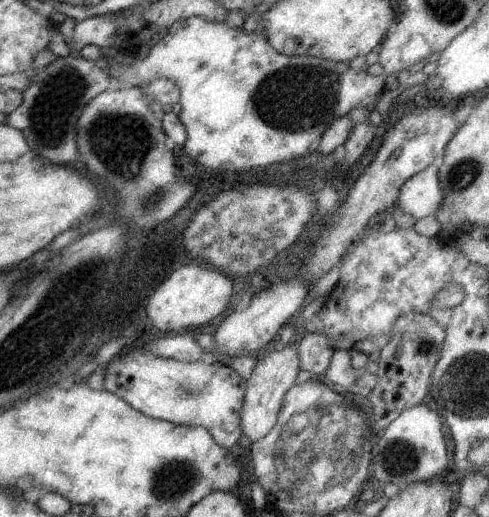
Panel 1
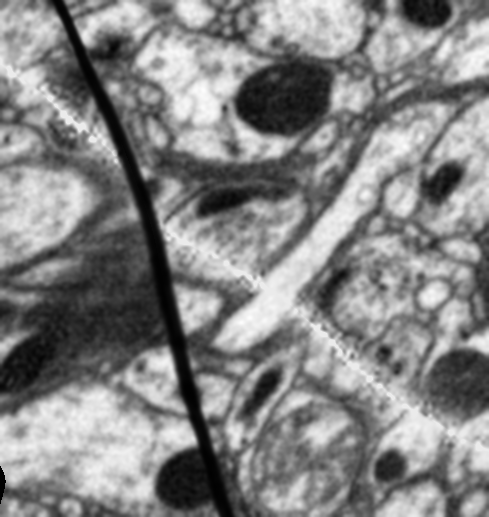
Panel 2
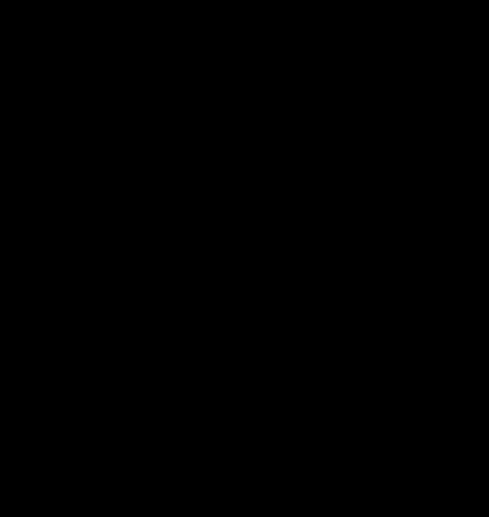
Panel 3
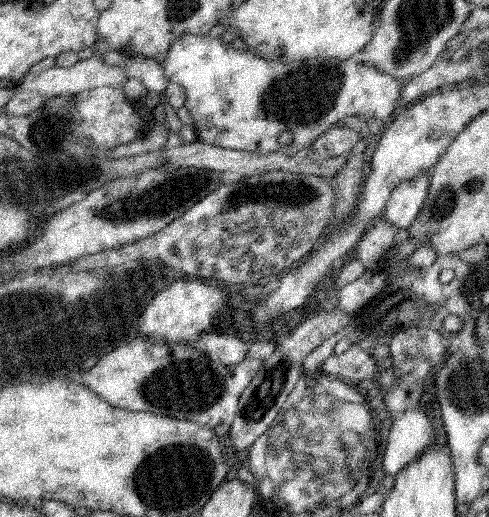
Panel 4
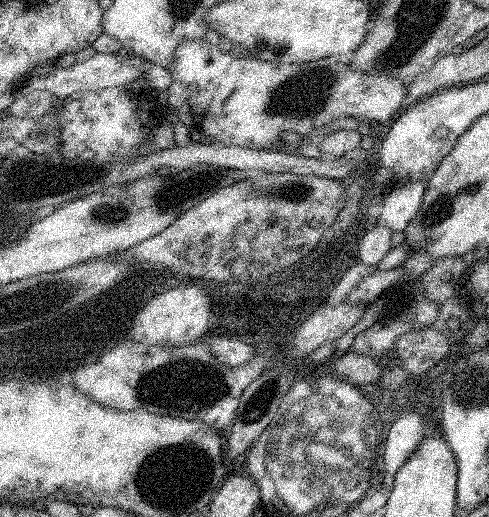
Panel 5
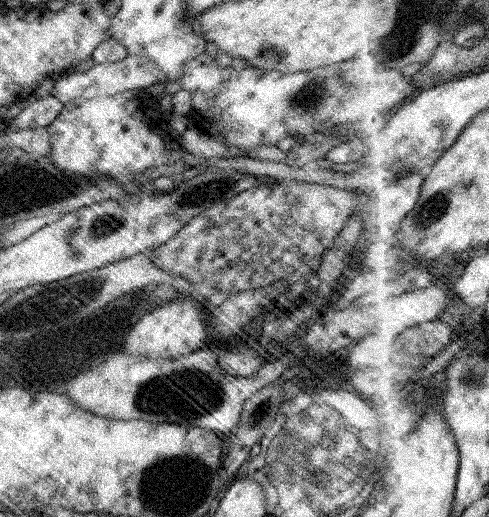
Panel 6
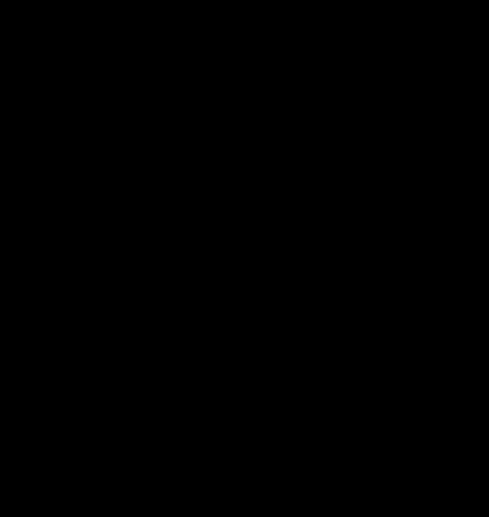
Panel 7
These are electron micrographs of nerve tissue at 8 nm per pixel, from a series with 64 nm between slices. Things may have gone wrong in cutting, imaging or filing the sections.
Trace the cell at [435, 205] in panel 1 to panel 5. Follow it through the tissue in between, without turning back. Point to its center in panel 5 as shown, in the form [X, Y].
[400, 205]

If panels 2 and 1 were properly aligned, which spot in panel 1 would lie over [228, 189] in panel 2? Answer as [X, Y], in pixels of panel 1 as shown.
[245, 188]

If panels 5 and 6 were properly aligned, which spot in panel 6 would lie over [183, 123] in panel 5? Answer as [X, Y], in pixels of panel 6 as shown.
[184, 132]

